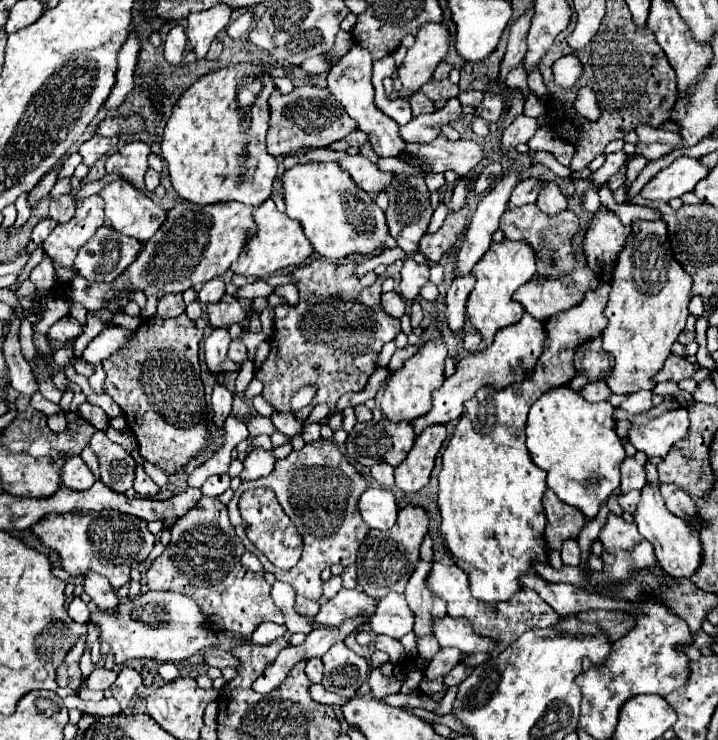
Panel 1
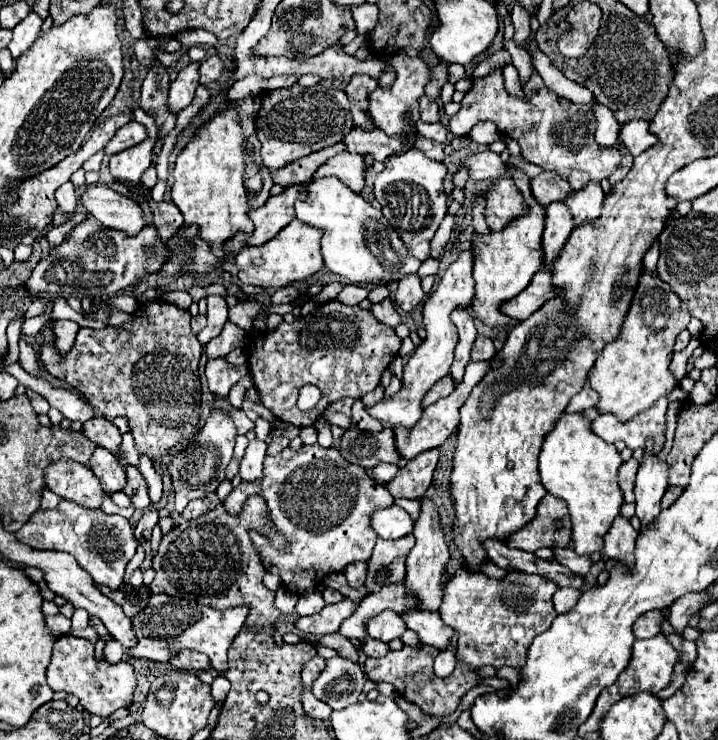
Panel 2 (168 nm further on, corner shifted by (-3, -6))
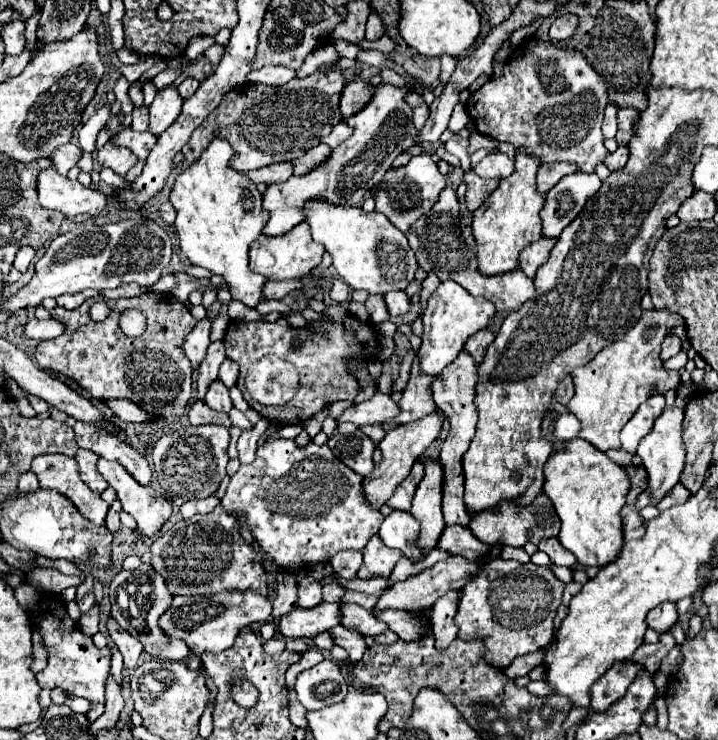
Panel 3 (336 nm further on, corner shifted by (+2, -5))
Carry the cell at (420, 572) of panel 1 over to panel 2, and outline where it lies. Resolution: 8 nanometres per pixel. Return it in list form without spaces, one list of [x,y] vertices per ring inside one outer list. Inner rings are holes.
[[[432,500],[422,502],[422,514],[418,522],[414,524],[414,536],[416,536],[416,546],[406,558],[406,588],[412,592],[416,598],[416,610],[440,610],[442,598],[444,598],[444,584],[442,578],[446,574],[446,566],[450,560],[448,546],[444,542],[442,528],[438,524],[438,510]]]

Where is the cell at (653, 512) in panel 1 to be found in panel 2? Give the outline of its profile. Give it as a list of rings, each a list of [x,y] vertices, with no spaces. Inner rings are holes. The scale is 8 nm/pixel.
[[[650,444],[646,448],[646,458],[642,460],[640,468],[638,468],[638,474],[636,474],[636,488],[634,488],[634,494],[636,494],[636,516],[640,518],[640,532],[646,530],[660,514],[660,500],[664,496],[668,488],[668,472],[666,472],[666,462],[660,462],[656,458],[656,454],[650,452]]]

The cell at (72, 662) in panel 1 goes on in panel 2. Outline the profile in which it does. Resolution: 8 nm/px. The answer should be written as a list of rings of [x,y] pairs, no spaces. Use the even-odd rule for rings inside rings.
[[[66,634],[54,646],[54,656],[46,670],[46,676],[52,690],[64,690],[68,694],[78,696],[84,710],[104,718],[116,712],[118,708],[126,708],[128,704],[132,704],[136,690],[136,676],[134,668],[128,662],[118,662],[112,666],[108,662],[96,662],[92,654],[94,654],[92,642],[88,642],[86,638]]]

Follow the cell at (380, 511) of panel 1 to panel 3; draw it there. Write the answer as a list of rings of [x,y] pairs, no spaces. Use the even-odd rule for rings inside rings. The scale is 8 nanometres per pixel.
[[[393,511],[385,521],[381,523],[379,537],[387,547],[399,549],[409,561],[417,563],[423,559],[423,551],[417,545],[417,533],[419,533],[419,521],[405,511]]]

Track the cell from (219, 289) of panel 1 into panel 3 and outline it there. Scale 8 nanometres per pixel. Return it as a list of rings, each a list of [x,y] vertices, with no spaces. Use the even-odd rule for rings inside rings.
[[[203,319],[199,321],[193,331],[185,337],[185,343],[183,343],[183,351],[185,351],[185,357],[191,361],[191,369],[195,371],[203,359],[205,359],[205,353],[207,353],[207,347],[209,347],[209,331],[211,331],[211,321],[209,319]]]

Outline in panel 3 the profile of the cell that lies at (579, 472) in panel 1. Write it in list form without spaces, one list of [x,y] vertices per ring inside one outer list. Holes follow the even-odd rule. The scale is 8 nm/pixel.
[[[571,439],[563,453],[553,453],[545,463],[543,491],[555,505],[561,519],[559,543],[571,551],[585,567],[605,567],[619,557],[623,547],[621,507],[631,489],[623,467],[615,465],[605,453],[589,447],[583,439]]]

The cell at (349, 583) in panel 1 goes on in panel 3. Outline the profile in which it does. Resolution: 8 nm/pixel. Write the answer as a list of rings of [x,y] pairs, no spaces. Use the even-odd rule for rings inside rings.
[[[339,551],[333,559],[331,559],[331,565],[335,569],[335,573],[343,579],[353,579],[355,573],[359,571],[363,563],[363,555],[361,551]]]

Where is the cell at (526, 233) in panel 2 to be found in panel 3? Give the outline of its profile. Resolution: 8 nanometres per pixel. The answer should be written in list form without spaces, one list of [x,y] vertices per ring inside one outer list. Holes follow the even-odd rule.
[[[525,149],[515,153],[515,171],[501,179],[489,199],[473,213],[473,235],[477,241],[479,271],[485,275],[499,275],[517,269],[517,255],[523,247],[535,243],[541,237],[539,211],[545,203],[545,195],[537,191],[535,175],[541,161],[529,155]]]

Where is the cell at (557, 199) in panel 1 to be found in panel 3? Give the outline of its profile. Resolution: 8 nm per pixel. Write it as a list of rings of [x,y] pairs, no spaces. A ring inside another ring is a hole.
[[[539,239],[537,243],[525,247],[519,255],[519,269],[529,277],[533,279],[537,269],[547,261],[551,249],[553,249],[555,241],[549,241],[549,239]]]

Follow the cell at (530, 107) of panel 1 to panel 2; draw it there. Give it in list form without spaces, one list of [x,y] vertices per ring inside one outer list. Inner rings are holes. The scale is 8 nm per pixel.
[[[514,40],[506,42],[504,48],[510,52],[510,56],[512,56],[512,64],[516,66],[516,70],[518,70],[518,74],[520,74],[520,84],[524,86],[524,84],[528,82],[530,74],[534,72],[534,66],[532,66],[532,58],[530,58],[530,54],[528,54],[526,50],[518,48],[518,46],[514,44]]]

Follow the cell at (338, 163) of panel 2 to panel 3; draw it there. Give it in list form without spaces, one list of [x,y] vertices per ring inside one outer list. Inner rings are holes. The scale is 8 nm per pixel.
[[[319,143],[317,147],[309,149],[305,155],[293,159],[293,161],[291,161],[291,165],[293,165],[293,175],[301,175],[301,173],[305,173],[305,171],[311,171],[317,163],[323,163],[323,161],[329,157],[329,151],[331,151],[329,147],[325,147],[323,143]]]

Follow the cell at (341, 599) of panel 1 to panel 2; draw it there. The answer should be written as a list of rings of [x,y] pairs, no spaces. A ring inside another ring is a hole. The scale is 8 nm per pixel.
[[[344,598],[338,604],[324,606],[322,612],[318,612],[314,616],[298,618],[296,620],[296,628],[300,628],[302,632],[308,632],[308,634],[316,634],[316,636],[332,634],[332,632],[338,632],[338,626],[342,624],[342,620],[350,618],[356,608],[358,608],[356,602]]]

